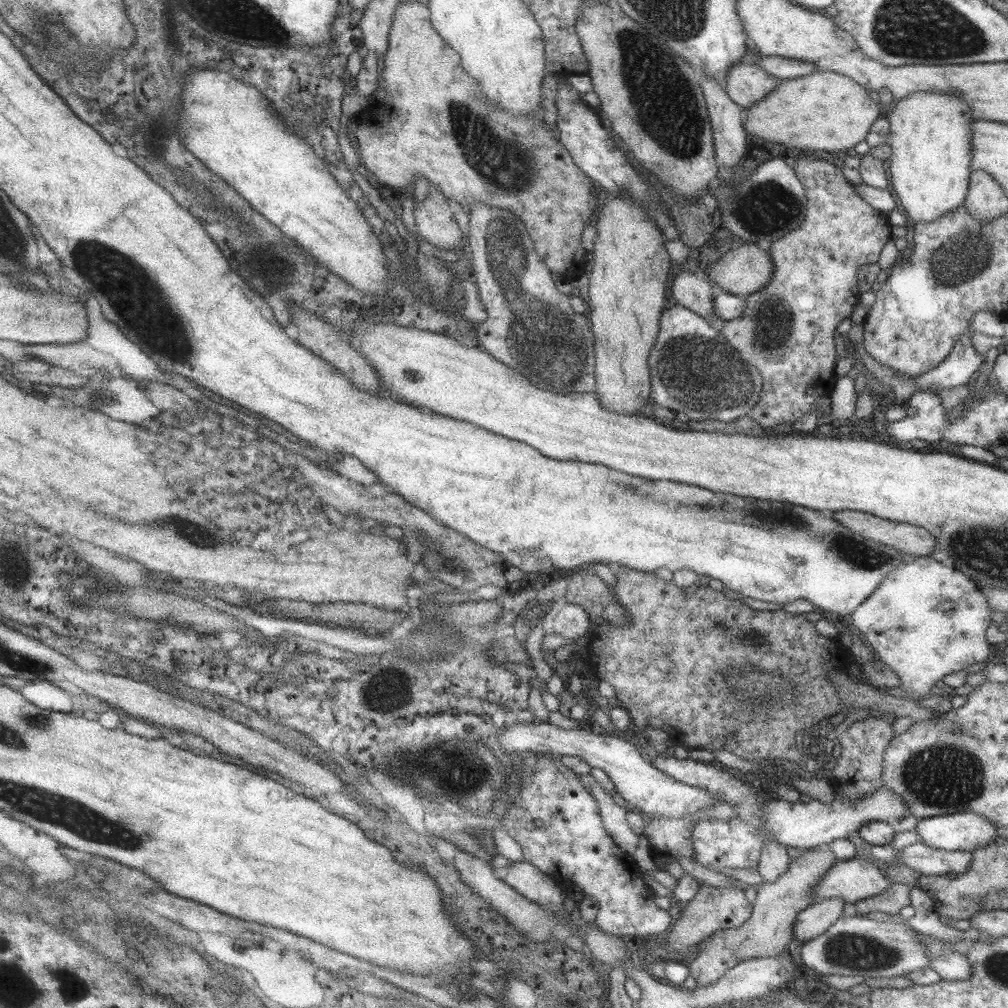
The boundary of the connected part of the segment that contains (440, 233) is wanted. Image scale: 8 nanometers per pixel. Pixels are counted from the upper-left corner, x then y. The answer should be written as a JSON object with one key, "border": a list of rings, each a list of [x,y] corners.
{"border":[[[434,186],[427,196],[413,205],[413,216],[420,240],[440,250],[461,251],[461,231],[454,219],[453,205]]]}

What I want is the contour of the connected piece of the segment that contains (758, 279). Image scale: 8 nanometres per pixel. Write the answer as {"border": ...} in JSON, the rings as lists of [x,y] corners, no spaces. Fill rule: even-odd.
{"border":[[[756,245],[734,246],[706,268],[709,280],[727,294],[746,296],[759,290],[771,278],[772,264],[767,250]]]}

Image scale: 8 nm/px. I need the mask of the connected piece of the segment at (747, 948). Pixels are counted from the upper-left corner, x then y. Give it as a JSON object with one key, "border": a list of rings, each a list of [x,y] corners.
{"border":[[[827,846],[807,848],[799,858],[789,862],[787,871],[777,880],[759,883],[749,918],[741,926],[716,930],[711,936],[706,936],[694,945],[695,958],[686,967],[696,986],[713,984],[738,962],[751,958],[775,957],[779,954],[781,948],[793,939],[792,924],[796,914],[811,904],[812,886],[821,877],[825,877],[825,872],[829,872],[836,862]]]}

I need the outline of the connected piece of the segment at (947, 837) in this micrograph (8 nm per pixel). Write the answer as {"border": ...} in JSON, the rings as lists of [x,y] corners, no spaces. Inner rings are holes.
{"border":[[[966,810],[965,812],[956,812],[945,816],[930,816],[918,819],[914,830],[917,840],[931,848],[938,848],[945,852],[963,850],[972,853],[976,848],[982,847],[997,837],[995,830],[998,827],[994,822],[985,820],[984,816]]]}

